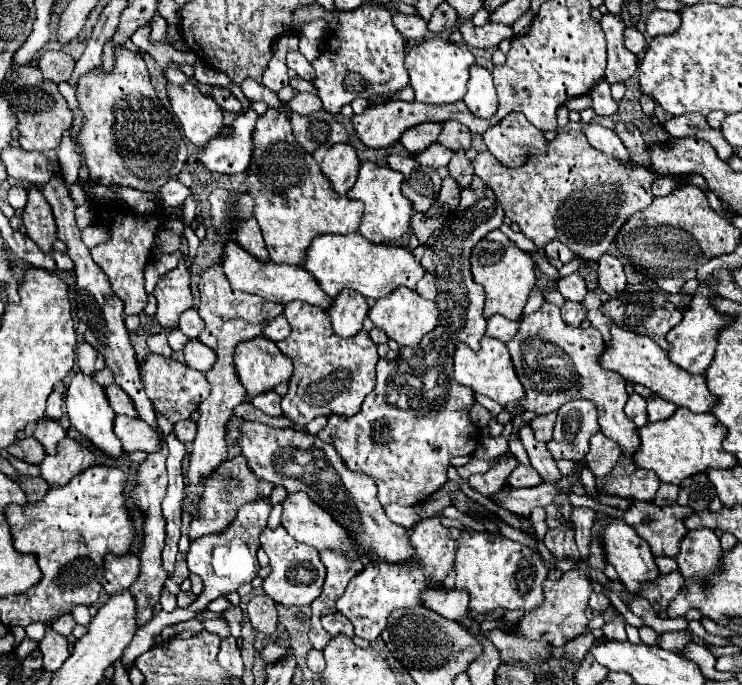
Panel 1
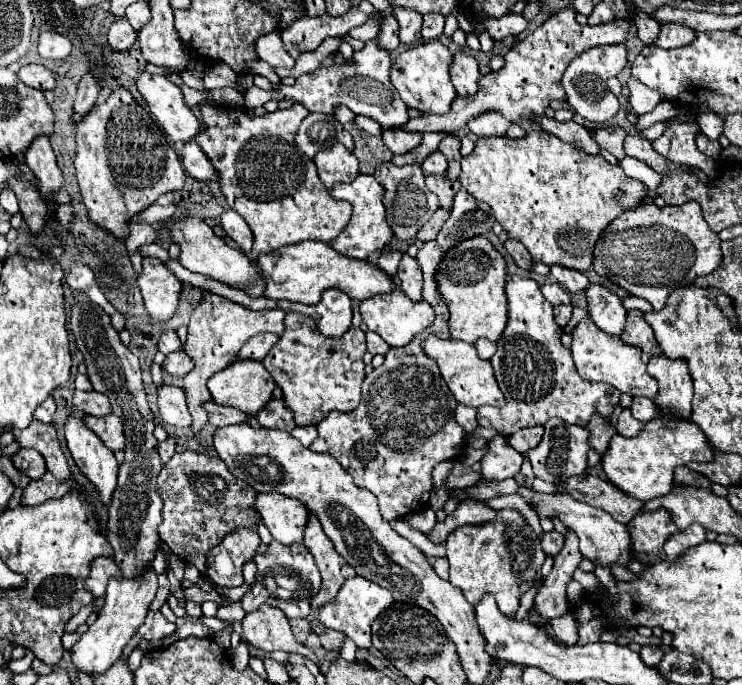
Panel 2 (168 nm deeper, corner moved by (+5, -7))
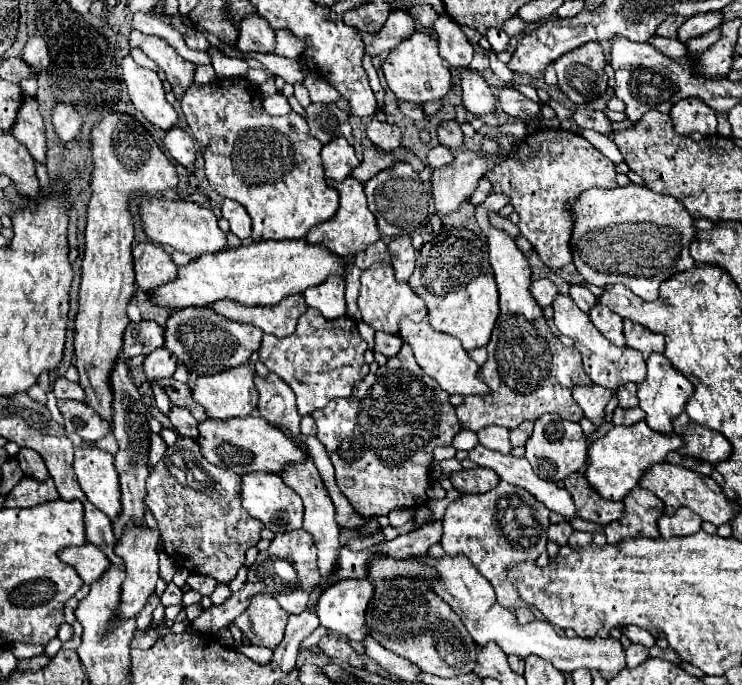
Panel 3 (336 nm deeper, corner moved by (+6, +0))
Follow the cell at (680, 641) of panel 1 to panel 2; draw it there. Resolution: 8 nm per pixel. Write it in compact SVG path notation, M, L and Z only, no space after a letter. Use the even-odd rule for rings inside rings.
M646 645L646 647L642 647L642 651L640 651L640 657L642 657L642 661L648 665L648 667L656 667L658 665L658 661L662 659L662 649L660 647L650 647L650 645Z

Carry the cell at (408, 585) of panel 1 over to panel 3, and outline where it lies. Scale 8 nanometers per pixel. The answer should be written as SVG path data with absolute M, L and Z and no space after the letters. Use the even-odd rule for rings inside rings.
M341 580L329 586L315 606L321 626L361 642L369 630L365 624L365 610L373 598L375 586L363 580Z

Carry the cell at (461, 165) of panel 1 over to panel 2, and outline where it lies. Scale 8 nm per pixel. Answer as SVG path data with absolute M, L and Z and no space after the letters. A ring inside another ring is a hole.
M446 135L440 141L438 151L444 153L448 163L450 163L450 167L446 171L446 177L450 175L450 179L458 179L458 175L460 175L460 159L462 159L462 155L460 155L460 139L456 135Z

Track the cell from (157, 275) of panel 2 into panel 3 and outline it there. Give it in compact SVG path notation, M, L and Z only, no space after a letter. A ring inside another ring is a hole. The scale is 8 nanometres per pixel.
M141 242L133 246L133 260L135 260L135 282L141 290L157 290L161 284L167 284L177 278L177 266L173 264L171 256L155 242Z

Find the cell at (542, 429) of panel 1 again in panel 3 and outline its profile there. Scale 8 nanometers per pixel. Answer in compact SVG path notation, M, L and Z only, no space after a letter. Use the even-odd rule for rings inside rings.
M523 422L521 426L511 430L511 444L513 446L525 446L531 432L533 432L533 422Z

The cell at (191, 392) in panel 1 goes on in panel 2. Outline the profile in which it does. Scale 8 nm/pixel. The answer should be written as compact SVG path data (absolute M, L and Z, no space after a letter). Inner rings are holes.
M164 385L158 389L158 409L162 421L168 425L182 427L182 429L192 425L192 417L186 405L186 393L178 387Z

